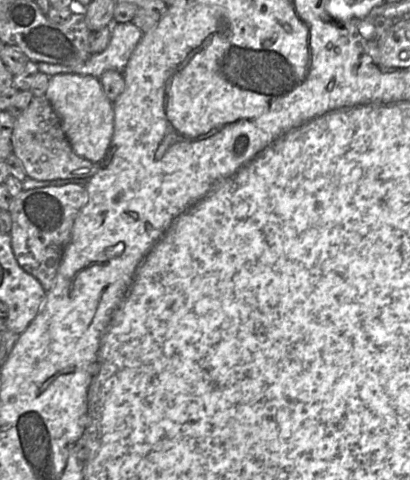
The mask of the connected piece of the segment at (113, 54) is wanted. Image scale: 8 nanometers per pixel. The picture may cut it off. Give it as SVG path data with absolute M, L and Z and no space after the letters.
M131 21L114 23L108 46L102 52L92 54L82 64L63 66L39 62L37 65L39 71L48 76L73 73L100 78L108 70L123 72L143 34Z

